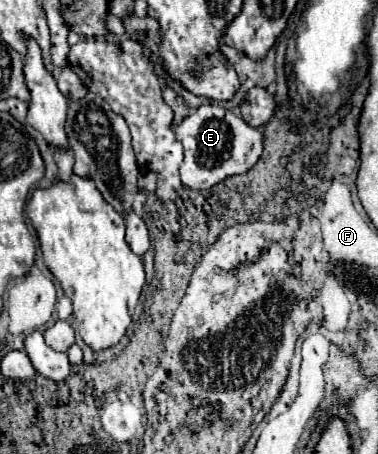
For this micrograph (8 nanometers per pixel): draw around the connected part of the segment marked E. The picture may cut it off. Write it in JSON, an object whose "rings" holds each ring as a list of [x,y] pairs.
{"rings":[[[203,104],[193,110],[177,128],[175,138],[185,148],[185,158],[179,168],[183,186],[191,190],[205,190],[233,174],[245,174],[263,156],[263,130],[249,126],[241,116],[215,104]]]}

